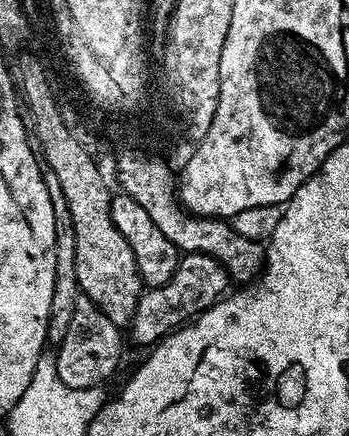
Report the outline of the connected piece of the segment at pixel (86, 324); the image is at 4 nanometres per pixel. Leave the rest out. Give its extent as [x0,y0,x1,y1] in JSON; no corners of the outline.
[54,297,123,389]

